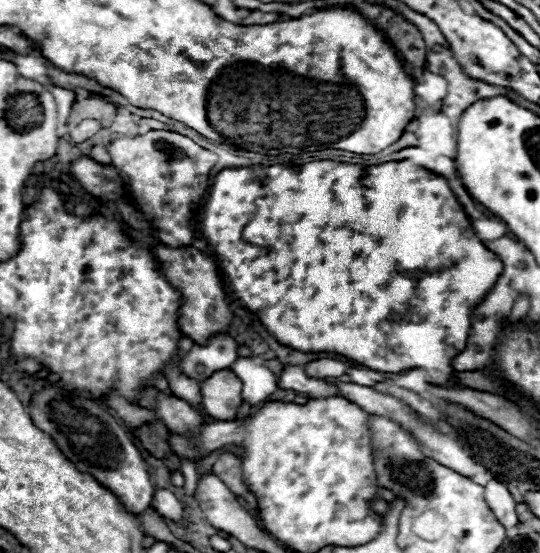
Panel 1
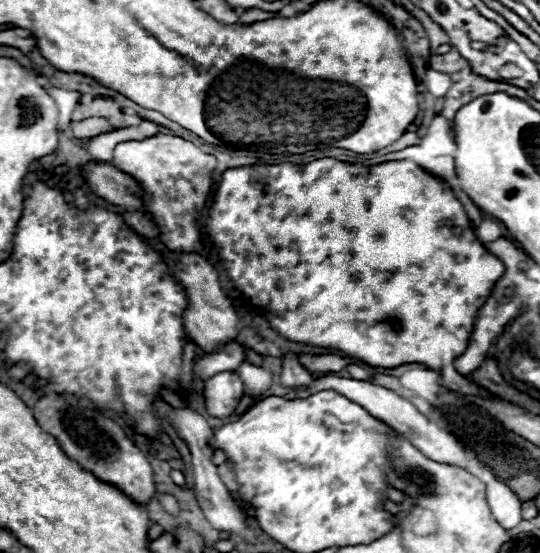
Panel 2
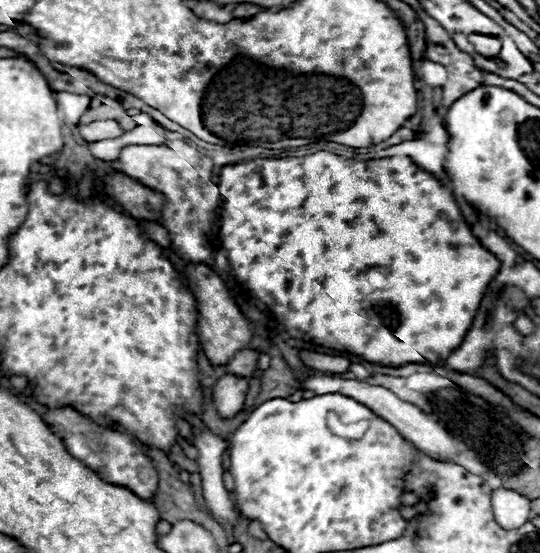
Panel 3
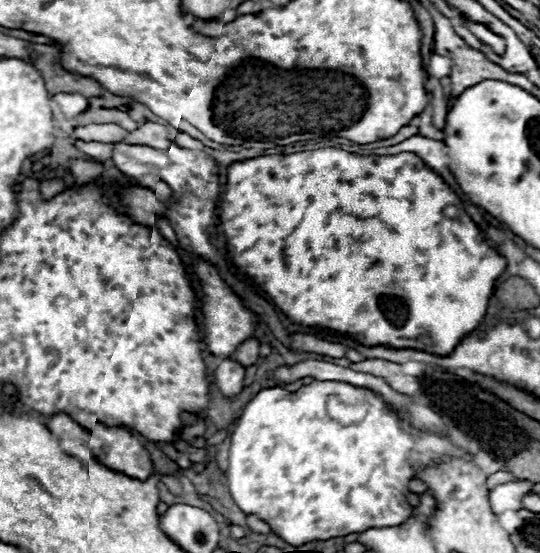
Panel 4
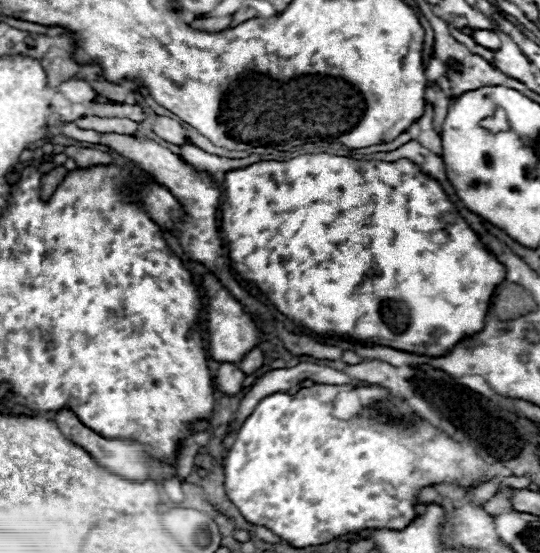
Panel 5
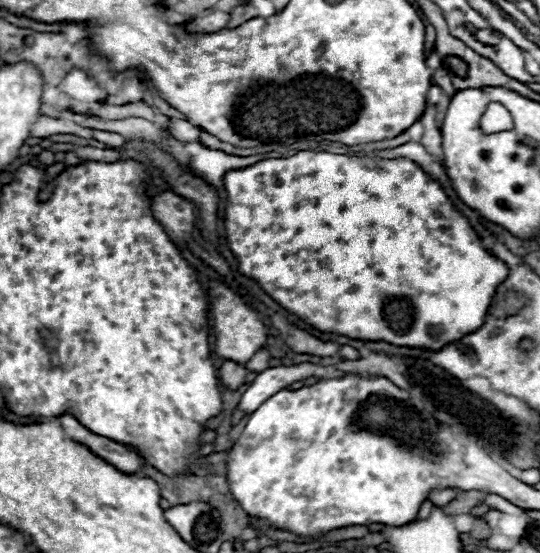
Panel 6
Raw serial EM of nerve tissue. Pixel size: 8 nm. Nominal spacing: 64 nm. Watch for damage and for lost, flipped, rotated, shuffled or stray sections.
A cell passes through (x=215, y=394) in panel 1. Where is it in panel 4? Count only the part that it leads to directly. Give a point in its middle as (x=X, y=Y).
(x=229, y=376)

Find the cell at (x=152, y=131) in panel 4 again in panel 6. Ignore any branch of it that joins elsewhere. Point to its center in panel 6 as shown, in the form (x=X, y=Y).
(x=183, y=130)

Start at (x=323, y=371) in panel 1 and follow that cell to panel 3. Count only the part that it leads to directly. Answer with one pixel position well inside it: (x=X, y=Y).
(x=324, y=362)

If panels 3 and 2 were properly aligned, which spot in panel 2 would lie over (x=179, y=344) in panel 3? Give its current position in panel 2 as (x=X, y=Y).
(x=174, y=340)

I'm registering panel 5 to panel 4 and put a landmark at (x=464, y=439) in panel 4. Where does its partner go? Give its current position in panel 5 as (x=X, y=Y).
(x=462, y=446)

